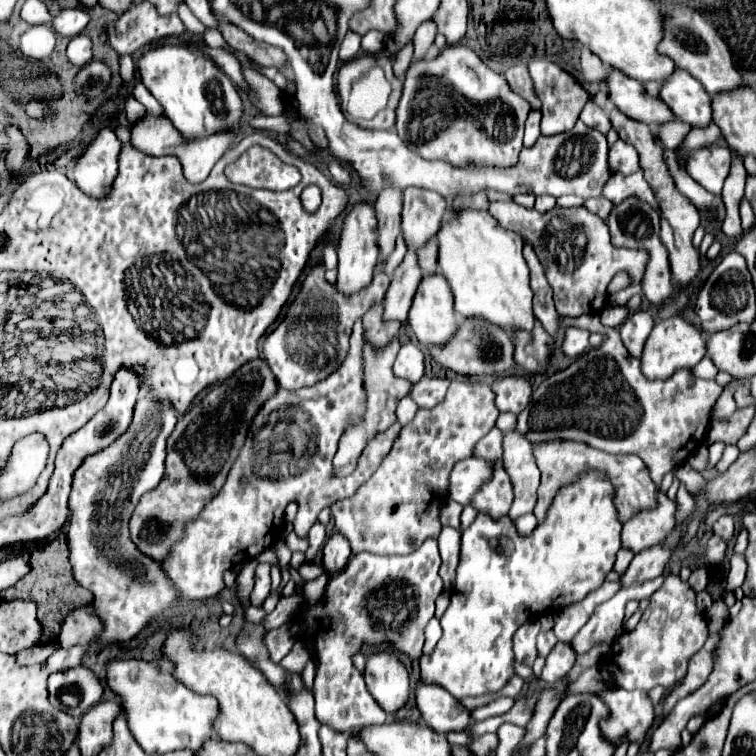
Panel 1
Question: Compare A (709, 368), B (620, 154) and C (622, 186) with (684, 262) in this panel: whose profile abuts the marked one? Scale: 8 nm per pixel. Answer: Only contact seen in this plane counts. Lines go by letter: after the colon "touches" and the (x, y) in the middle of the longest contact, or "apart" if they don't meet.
A: apart
B: touches (636, 151)
C: touches (652, 189)

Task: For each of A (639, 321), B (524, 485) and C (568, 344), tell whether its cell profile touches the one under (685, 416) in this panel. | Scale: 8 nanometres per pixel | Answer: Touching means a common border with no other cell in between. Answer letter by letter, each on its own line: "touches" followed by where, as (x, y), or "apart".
A: touches (625, 346)
B: touches (523, 435)
C: touches (581, 353)

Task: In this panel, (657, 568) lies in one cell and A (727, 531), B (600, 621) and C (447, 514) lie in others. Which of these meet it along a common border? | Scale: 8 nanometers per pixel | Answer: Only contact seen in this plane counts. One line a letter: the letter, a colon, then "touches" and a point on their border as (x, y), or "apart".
A: apart
B: touches (642, 582)
C: apart

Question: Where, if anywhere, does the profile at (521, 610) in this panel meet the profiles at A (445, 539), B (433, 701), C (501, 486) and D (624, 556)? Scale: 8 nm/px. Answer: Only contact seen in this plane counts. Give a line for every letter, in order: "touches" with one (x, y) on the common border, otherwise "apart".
A: touches (458, 561)
B: touches (439, 687)
C: touches (491, 517)
D: touches (615, 558)

